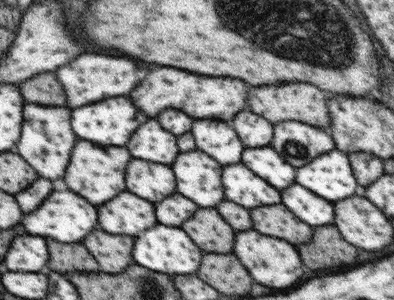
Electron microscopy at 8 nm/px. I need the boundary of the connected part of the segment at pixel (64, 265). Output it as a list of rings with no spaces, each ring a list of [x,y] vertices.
[[[50,239],[48,247],[52,247],[52,263],[48,263],[52,271],[98,271],[96,259],[80,243],[58,243]]]

